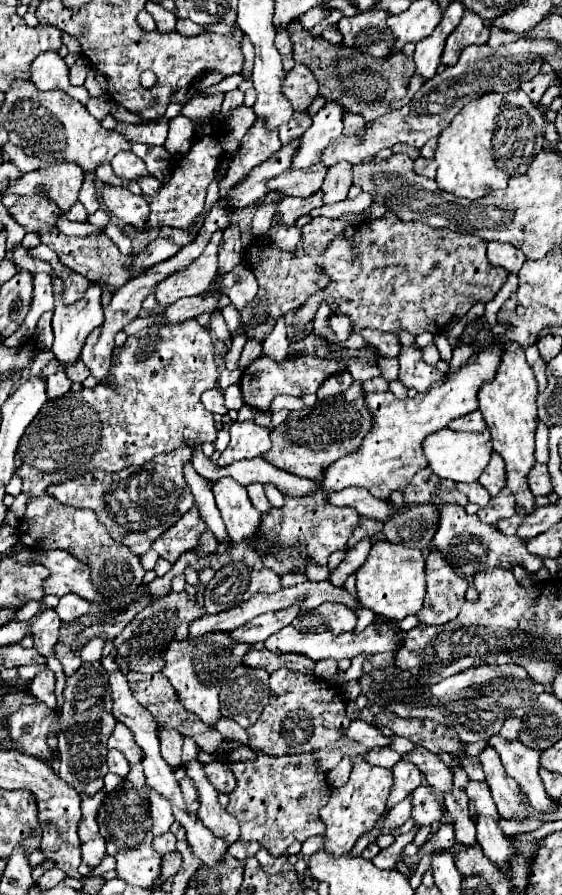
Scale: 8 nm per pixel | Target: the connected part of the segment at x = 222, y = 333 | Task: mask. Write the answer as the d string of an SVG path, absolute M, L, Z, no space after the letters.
M212 312L212 320L210 320L210 328L212 328L212 332L224 342L224 350L228 352L230 350L230 332L228 332L228 326L226 326L226 322L224 322L224 318L222 318L222 314L220 312Z

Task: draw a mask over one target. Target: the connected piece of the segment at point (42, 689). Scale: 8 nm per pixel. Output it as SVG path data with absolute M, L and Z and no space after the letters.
M48 668L40 670L32 679L30 685L30 693L38 700L42 700L48 708L56 706L56 698L54 698L54 676Z

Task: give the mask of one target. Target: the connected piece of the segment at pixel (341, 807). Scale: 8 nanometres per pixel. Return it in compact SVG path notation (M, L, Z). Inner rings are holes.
M354 760L350 780L342 788L332 790L328 804L320 810L320 820L326 824L326 832L324 832L326 842L322 848L328 854L334 854L334 856L348 854L352 850L354 842L364 832L374 828L376 820L386 810L386 800L388 800L388 792L392 786L392 778L394 778L394 774L388 768L372 766L366 760Z

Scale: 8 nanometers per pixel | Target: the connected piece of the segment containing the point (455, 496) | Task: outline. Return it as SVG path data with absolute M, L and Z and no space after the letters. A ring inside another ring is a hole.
M430 468L420 470L404 490L406 504L458 504L466 506L468 498L456 488L456 482L438 478Z

